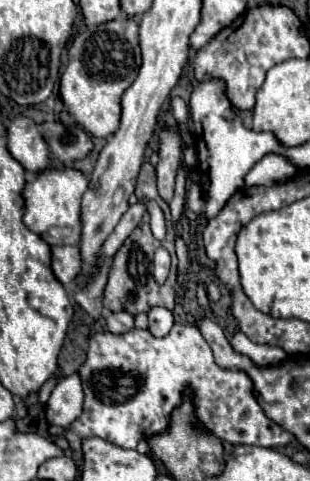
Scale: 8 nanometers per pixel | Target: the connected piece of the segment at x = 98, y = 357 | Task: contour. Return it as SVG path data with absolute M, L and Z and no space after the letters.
M177 323L163 339L153 337L145 329L133 329L125 335L95 333L79 377L85 393L83 415L65 433L73 451L81 449L87 437L101 437L121 449L135 449L141 439L165 433L171 423L171 411L183 401L187 389L193 391L195 427L213 433L225 443L285 447L293 441L293 435L273 423L259 407L249 375L245 371L221 369L213 361L211 347L195 325Z

